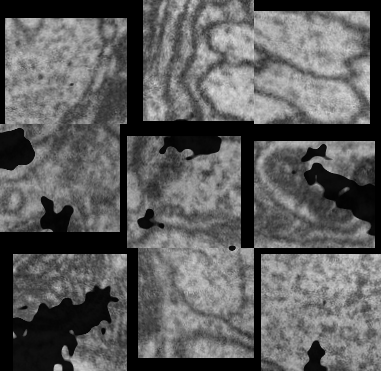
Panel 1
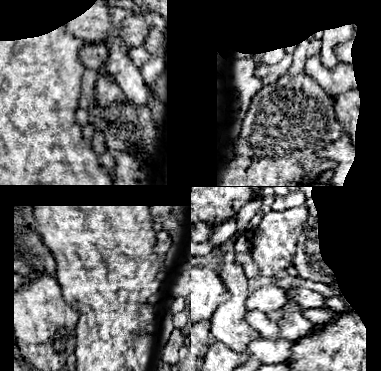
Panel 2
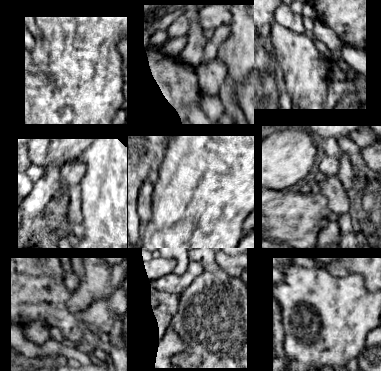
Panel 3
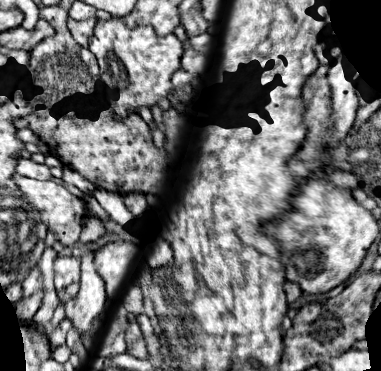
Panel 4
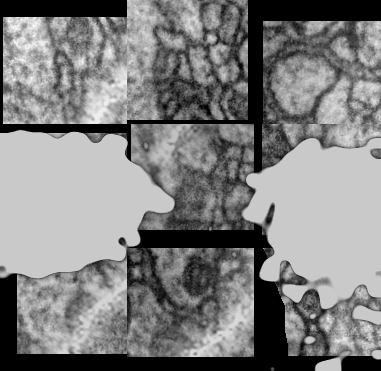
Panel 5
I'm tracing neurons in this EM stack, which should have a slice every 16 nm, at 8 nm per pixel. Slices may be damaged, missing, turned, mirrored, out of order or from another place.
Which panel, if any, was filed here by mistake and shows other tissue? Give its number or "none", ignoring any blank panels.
1

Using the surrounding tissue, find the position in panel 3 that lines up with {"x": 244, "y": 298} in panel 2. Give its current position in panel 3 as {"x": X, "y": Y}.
{"x": 233, "y": 12}

